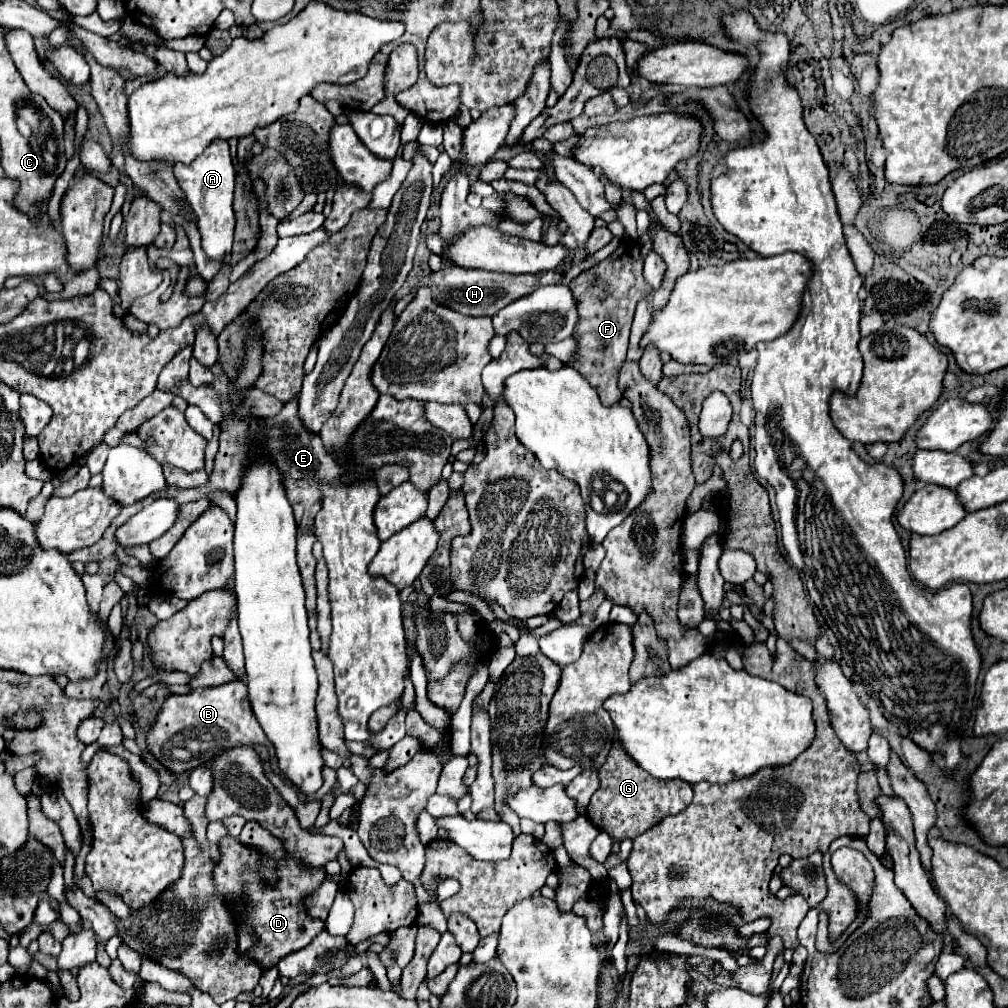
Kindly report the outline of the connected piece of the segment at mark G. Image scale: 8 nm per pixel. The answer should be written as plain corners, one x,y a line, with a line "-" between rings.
614,745
608,753
606,763
600,767
600,789
590,799
588,819
608,835
616,839
634,839
640,833
656,827
664,817
684,811
692,801
692,785
680,779
660,781
642,771
620,745

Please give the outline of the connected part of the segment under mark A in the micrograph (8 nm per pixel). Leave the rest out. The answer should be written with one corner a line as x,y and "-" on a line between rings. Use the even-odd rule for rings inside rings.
214,141
190,165
184,165
184,163
174,165
174,175
176,175
182,191
186,193
186,199
190,201
190,205
198,217
198,227
200,227
200,235
202,235
202,249
208,253
208,257
222,261
224,253
232,249
232,235
234,235
234,223
236,223
234,211
232,211
236,169
232,165
228,141

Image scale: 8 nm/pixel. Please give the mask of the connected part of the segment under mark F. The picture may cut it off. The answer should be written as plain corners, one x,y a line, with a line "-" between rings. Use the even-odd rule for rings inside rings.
620,239
618,249
608,259
600,261
598,265
594,265
594,269
586,273
580,273
568,285
578,307
578,323
572,333
574,341
578,343
578,355
574,355
574,359
570,359
570,363
566,365
574,367
578,373
584,375
584,379
598,391
600,401
606,407
620,403
622,399
622,391
618,387
618,371
626,361
630,325
634,319
636,303
648,299
648,295
652,293
652,287
642,275
642,267
644,257
640,255
640,243
-
592,275
598,277
598,291
586,289
586,285
592,283
-
600,285
604,285
604,291
600,291

